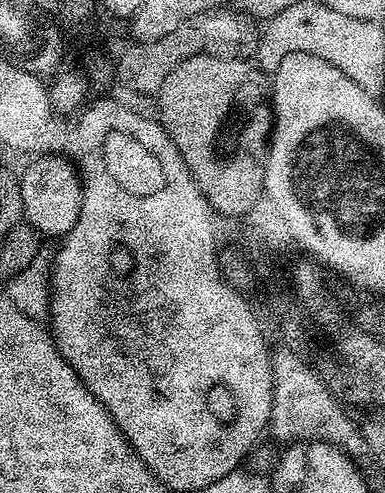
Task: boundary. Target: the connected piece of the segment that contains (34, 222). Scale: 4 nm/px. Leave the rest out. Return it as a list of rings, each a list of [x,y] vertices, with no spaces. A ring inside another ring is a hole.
[[[44,154],[36,159],[40,158],[20,176],[24,220],[45,237],[63,238],[68,235],[80,213],[82,181],[77,169],[63,155]]]

